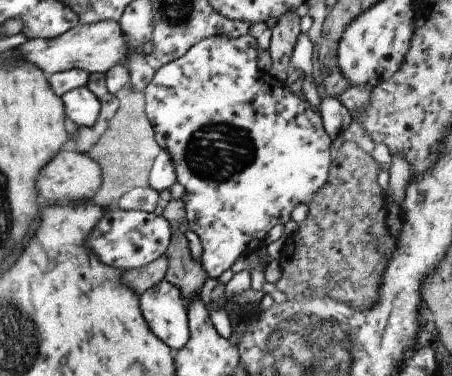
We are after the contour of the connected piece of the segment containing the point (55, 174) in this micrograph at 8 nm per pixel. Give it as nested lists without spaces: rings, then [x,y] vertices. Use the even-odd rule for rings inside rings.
[[[60,150],[42,170],[42,176],[38,176],[38,202],[59,202],[62,205],[71,203],[84,203],[91,201],[94,194],[101,188],[103,179],[101,169],[96,161],[85,153],[70,150]]]

